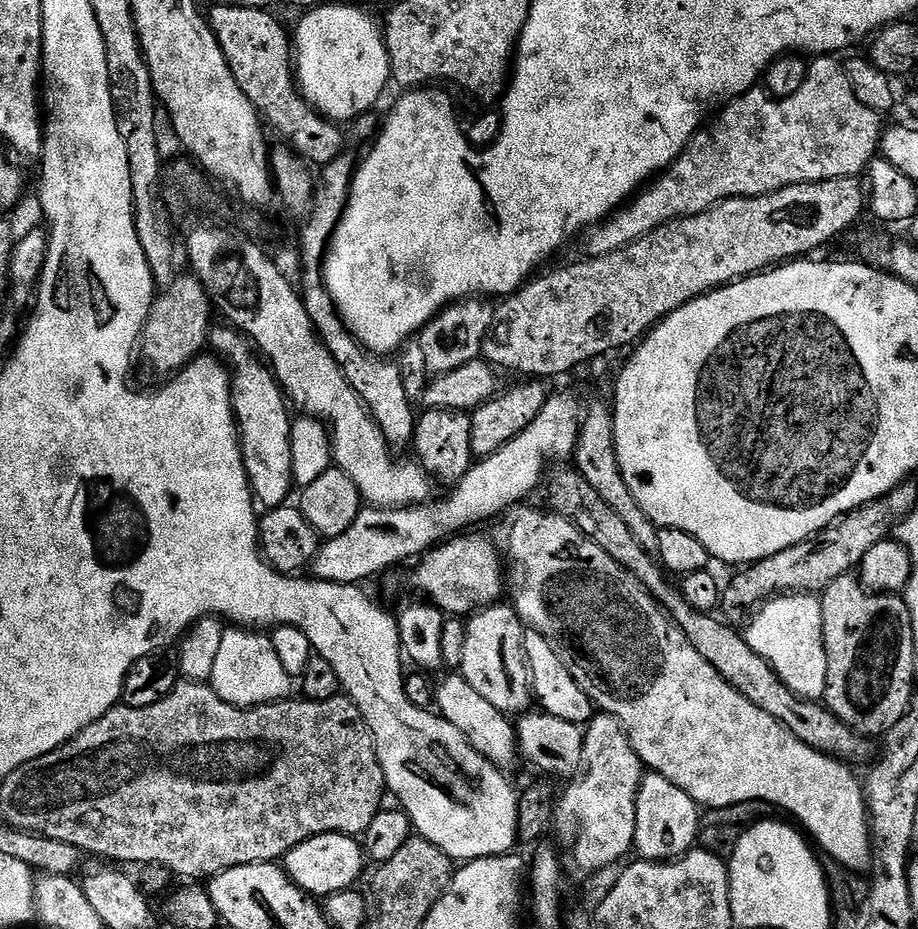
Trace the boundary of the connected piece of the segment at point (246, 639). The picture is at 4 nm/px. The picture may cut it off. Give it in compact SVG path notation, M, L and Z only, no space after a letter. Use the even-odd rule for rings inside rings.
M240 626L229 627L222 634L210 686L218 694L218 698L239 708L275 704L289 699L294 692L293 677L286 674L278 654L274 654L271 635L261 634L256 630L245 630Z

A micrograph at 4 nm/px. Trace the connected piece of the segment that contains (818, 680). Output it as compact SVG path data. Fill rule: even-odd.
M785 594L760 605L748 624L744 640L778 674L778 678L796 696L823 701L826 690L826 646L822 630L822 606L812 594Z

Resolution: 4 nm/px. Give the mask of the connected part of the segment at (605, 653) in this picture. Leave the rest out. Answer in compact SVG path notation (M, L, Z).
M516 506L512 508L499 521L499 523L501 522L500 529L497 530L496 536L494 535L494 543L501 557L506 561L507 567L508 564L512 567L510 580L511 583L512 580L516 583L516 601L514 601L516 615L519 616L521 624L533 632L540 632L551 642L552 649L560 656L566 670L570 672L574 682L584 691L585 695L592 700L593 705L603 715L612 717L620 725L623 735L628 738L629 746L633 752L638 754L645 769L674 782L674 786L678 786L678 790L685 792L697 806L704 810L725 808L751 800L755 800L761 805L773 804L776 808L785 808L790 815L797 816L804 823L805 829L803 828L803 831L813 841L816 839L820 843L821 849L819 848L819 851L821 853L824 851L823 855L827 859L838 861L843 868L849 868L851 872L863 873L865 871L863 868L867 864L869 867L873 863L874 853L870 839L868 806L864 803L864 789L861 781L859 779L856 781L852 777L853 769L847 763L837 760L835 756L828 756L827 753L819 752L817 748L812 748L806 742L799 740L782 722L778 722L773 716L766 714L766 710L754 706L754 702L747 700L742 693L734 690L734 686L726 683L722 674L718 674L718 670L714 670L714 666L710 666L710 662L706 662L706 658L702 658L702 654L698 654L698 650L694 650L694 646L690 646L686 634L682 634L679 626L672 623L672 617L656 603L656 599L644 589L642 582L638 582L638 578L634 578L634 574L630 574L625 568L618 566L618 562L614 562L614 558L610 558L610 554L606 554L606 550L602 550L602 546L598 546L584 537L565 516L555 515L548 510L539 512L536 508L526 507Z

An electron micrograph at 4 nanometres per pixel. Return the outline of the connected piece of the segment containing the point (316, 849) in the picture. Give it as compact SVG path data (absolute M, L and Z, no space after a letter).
M327 832L318 834L298 846L294 846L282 858L282 867L288 879L312 898L332 896L353 887L364 872L366 857L361 841L355 836Z

